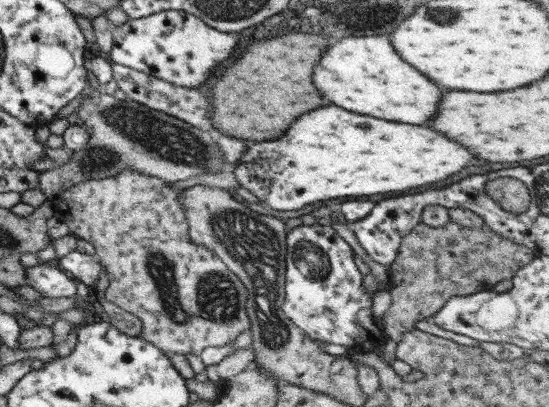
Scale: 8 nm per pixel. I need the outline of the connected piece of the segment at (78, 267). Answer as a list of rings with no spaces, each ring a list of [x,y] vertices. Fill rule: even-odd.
[[[77,251],[60,257],[56,265],[77,281],[87,285],[93,285],[99,279],[102,266],[96,255],[86,255]]]

